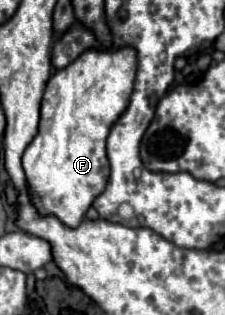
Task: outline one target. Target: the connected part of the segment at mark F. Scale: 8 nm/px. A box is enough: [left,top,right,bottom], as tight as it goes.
[23,47,135,227]

